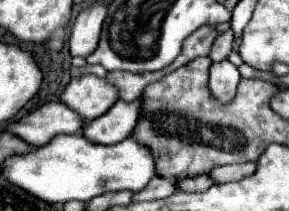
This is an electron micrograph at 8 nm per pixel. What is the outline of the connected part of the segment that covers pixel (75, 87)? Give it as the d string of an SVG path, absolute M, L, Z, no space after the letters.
M81 74L71 78L65 92L61 94L61 102L77 112L83 120L93 120L105 114L117 102L117 90L103 78Z

